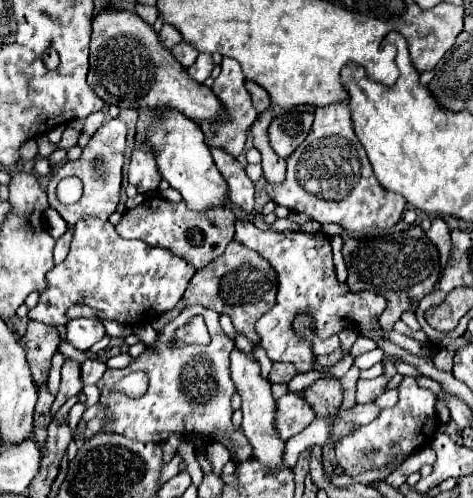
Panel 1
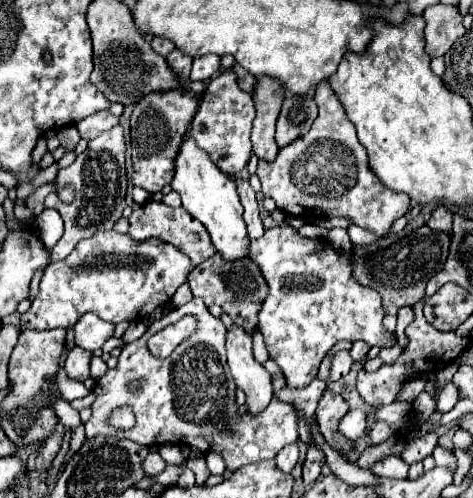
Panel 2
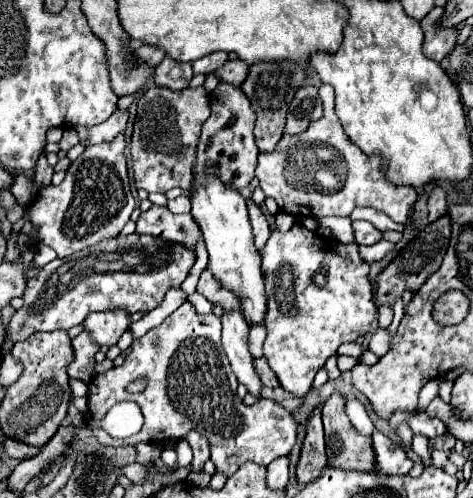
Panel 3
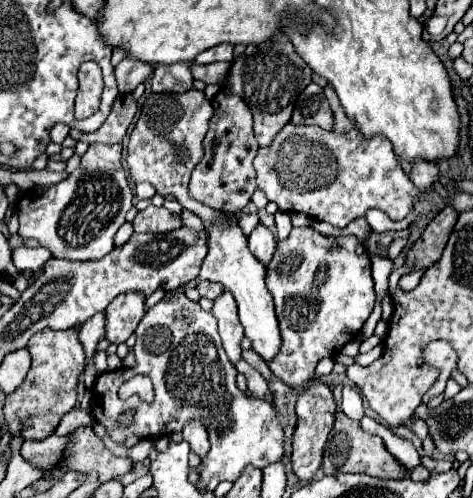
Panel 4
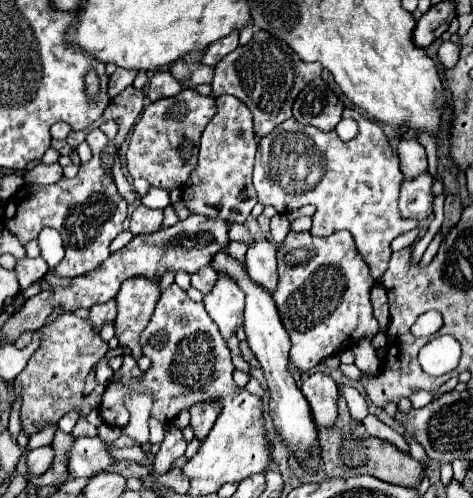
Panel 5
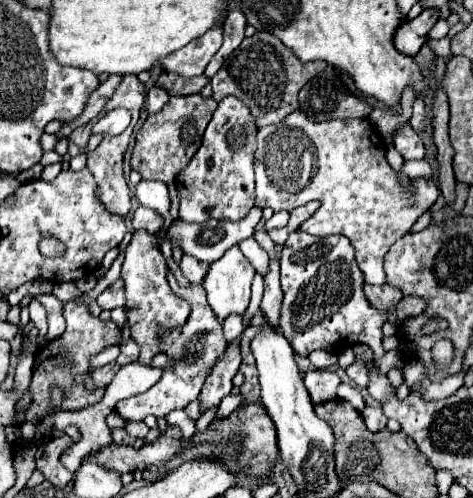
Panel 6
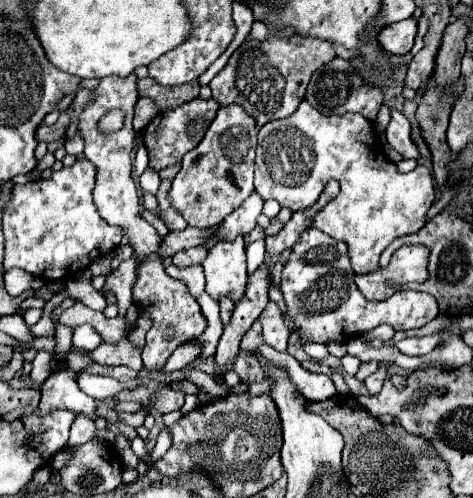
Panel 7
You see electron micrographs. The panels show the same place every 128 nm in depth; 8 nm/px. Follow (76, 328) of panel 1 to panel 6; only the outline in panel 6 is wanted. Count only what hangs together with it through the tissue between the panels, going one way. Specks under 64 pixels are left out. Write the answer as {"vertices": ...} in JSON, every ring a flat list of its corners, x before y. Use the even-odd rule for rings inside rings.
{"vertices":[[136,230,132,234,132,242,126,250,126,260,122,264,122,280,126,286,126,318,130,324,132,340,140,348,140,364,150,364,152,356,158,354,158,332,160,328,174,328,186,322,190,314,190,306,186,300,178,298,168,282,166,282,166,260,160,252,158,240,146,232,146,230]]}

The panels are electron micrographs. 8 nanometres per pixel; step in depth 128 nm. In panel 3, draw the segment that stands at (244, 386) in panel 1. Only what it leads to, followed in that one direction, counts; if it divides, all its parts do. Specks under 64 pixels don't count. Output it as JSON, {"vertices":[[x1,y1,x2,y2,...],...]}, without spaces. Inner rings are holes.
{"vertices":[[224,312,222,316,222,346,230,360,230,366,240,384,248,388,254,398,262,398,260,392,264,388,256,368,254,358,248,350,248,330,250,324,244,320,240,312]]}

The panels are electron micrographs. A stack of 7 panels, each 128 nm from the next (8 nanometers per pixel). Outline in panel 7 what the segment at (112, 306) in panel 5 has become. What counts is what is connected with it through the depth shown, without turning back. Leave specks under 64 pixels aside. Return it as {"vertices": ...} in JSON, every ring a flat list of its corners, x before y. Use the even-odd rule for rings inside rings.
{"vertices":[[130,258,122,262,114,272,106,276,106,284,102,288,102,294,112,294,118,300,120,316,126,314,126,310,134,304,132,300,132,284,136,282,136,260]]}

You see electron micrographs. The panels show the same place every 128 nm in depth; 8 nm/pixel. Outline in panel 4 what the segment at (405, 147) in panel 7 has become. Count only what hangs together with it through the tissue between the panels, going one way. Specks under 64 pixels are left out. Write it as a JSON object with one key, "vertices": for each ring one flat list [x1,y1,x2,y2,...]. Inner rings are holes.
{"vertices":[[420,160,420,162,412,168,410,180,414,182,414,186,416,186,420,192,426,192,426,190,434,188,434,182,438,180,438,166]]}

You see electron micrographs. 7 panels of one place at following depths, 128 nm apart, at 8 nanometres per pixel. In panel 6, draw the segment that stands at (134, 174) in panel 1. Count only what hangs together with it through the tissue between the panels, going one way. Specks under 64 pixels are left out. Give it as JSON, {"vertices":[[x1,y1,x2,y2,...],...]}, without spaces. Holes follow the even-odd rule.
{"vertices":[[200,94,172,96,164,104,164,108,156,114,150,114,138,130,136,144,130,156,132,170,136,170,142,180,162,180,166,184,174,182,176,176,182,172,184,164,188,164,188,160,192,160,192,156,196,154,196,148,200,148,204,128,208,126,214,110,214,98,204,98],[252,236,246,238,244,242,240,242,238,246,240,246,242,254,250,260,250,264,256,268,258,274,264,274,268,270,268,254,264,252,264,248]]}

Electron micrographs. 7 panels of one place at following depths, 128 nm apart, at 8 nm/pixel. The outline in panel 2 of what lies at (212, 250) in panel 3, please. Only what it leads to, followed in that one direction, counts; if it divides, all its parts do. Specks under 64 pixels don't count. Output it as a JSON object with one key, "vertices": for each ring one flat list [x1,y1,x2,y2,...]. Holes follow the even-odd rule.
{"vertices":[[192,134,184,136,174,160,174,190,182,196,182,206,206,226,212,244,224,256,224,260,248,256,248,234,242,218,242,204,236,194,236,184,230,176,220,172,216,164,212,164,210,156,202,148,196,146]]}

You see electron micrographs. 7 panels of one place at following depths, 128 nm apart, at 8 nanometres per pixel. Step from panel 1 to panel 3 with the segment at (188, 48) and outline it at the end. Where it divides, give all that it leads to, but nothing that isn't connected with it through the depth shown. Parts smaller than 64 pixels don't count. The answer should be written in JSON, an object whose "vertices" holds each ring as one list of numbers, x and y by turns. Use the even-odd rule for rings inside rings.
{"vertices":[[164,56,156,70,156,84,158,86,168,86,170,90,182,90,190,84,192,80,192,66,184,62,176,62,170,56]]}

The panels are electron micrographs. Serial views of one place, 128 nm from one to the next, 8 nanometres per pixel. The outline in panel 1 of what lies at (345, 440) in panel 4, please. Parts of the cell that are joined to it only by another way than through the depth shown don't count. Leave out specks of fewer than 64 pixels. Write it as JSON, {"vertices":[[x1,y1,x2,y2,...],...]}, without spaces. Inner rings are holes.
{"vertices":[[324,376,304,390,304,398,318,416,328,416,342,404,342,384,334,376]]}

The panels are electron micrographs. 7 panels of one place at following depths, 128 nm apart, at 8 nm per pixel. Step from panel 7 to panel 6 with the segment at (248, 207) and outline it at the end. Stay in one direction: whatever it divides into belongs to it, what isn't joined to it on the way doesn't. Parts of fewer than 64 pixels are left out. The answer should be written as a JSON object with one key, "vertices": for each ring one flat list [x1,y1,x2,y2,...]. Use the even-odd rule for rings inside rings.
{"vertices":[[252,208,250,214,244,218,244,220,238,220,238,222,230,222,230,220,208,220,204,224,188,224,184,220,176,220,172,222,172,226,168,228,168,238,172,242,172,246,176,244,184,254,190,254,194,256,196,260,200,262,216,262,230,246,238,244,240,240,244,238,250,238,252,232,254,232,254,226,260,222,262,218,262,210,260,208]]}

